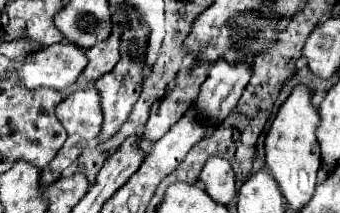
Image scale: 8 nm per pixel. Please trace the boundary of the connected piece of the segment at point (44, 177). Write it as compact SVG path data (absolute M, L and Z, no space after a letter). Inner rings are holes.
M94 87L74 91L72 95L68 95L68 97L56 107L56 117L60 119L60 123L62 123L62 127L66 129L68 137L66 137L66 141L64 141L60 153L48 163L46 169L42 169L42 173L40 173L40 185L42 185L42 187L46 187L46 185L58 181L58 179L78 161L82 149L84 149L92 139L98 137L100 125L102 125L102 109L98 107L98 91L96 91Z

